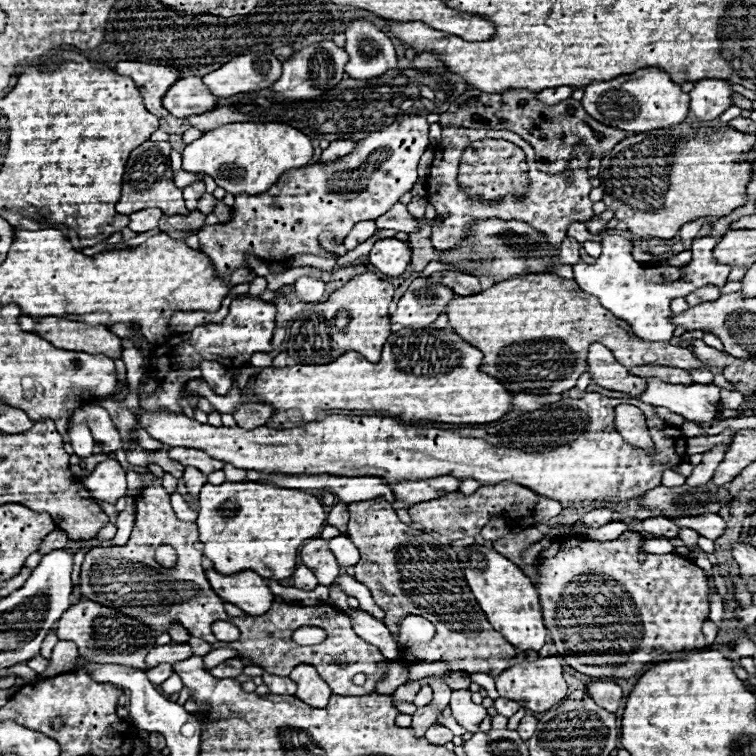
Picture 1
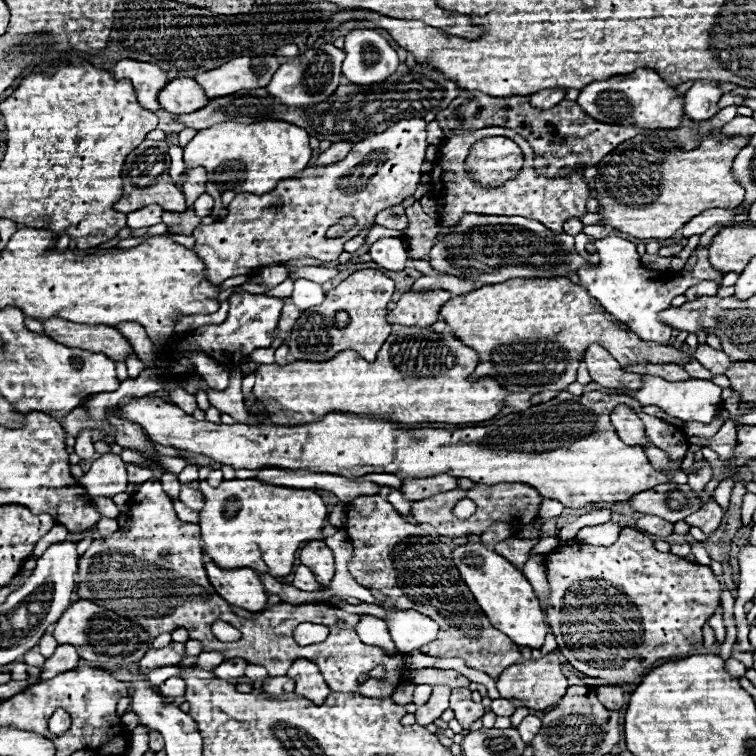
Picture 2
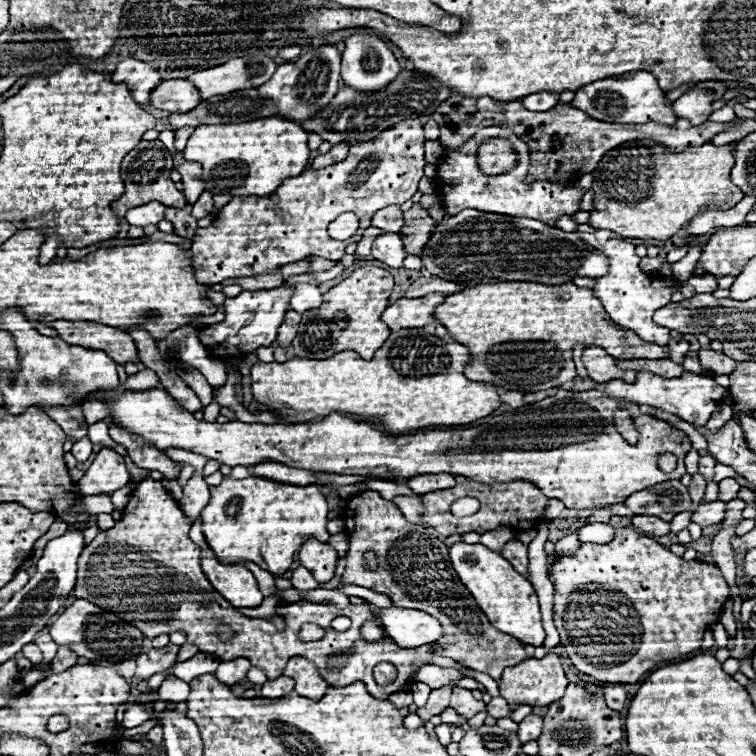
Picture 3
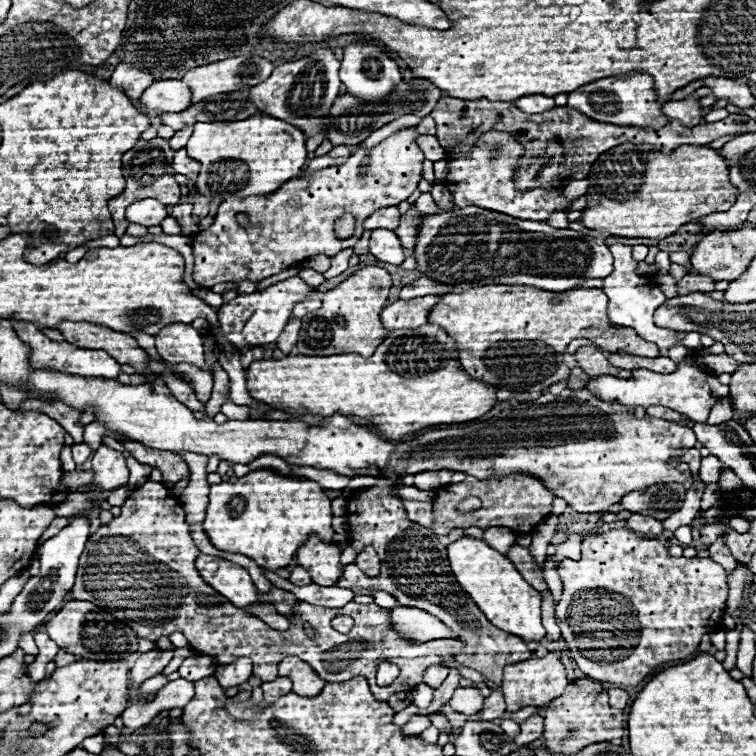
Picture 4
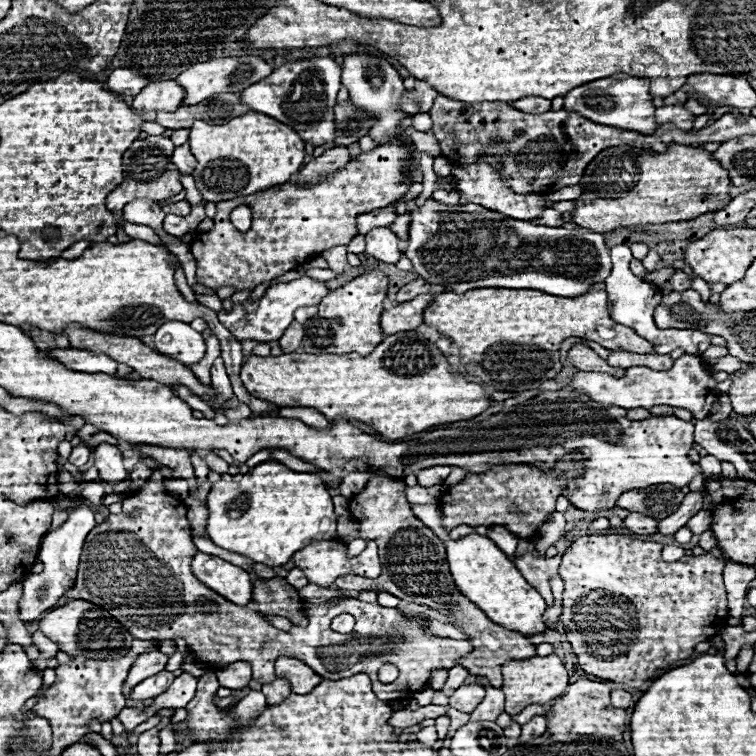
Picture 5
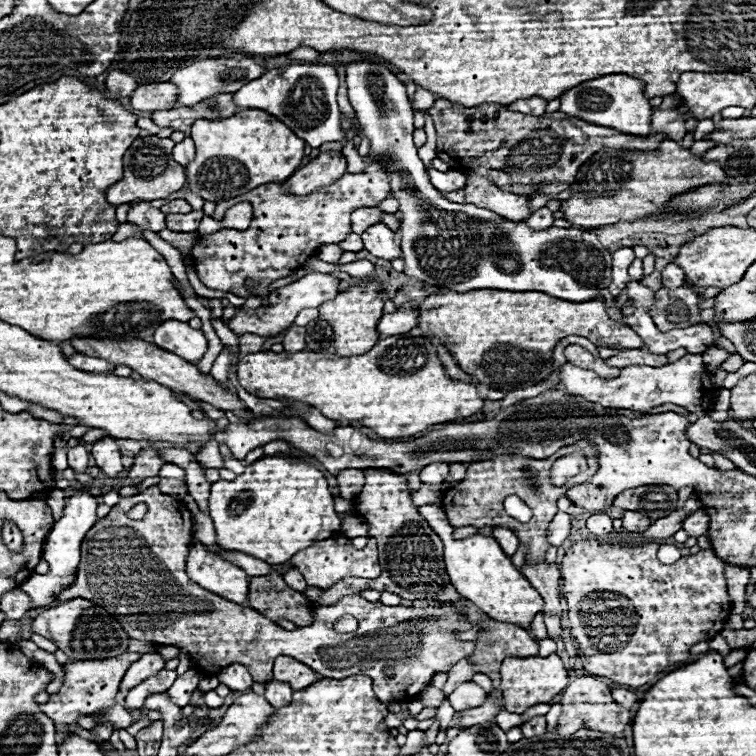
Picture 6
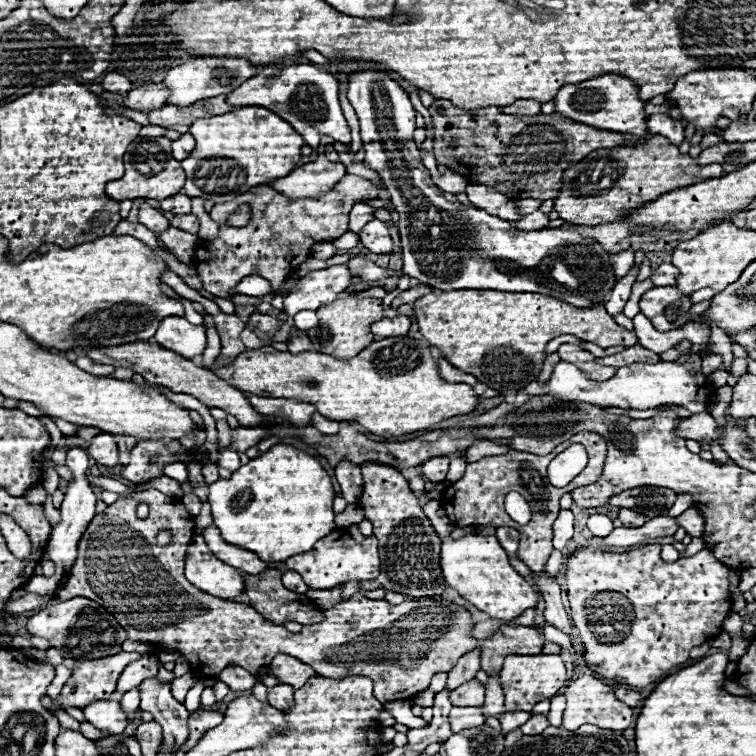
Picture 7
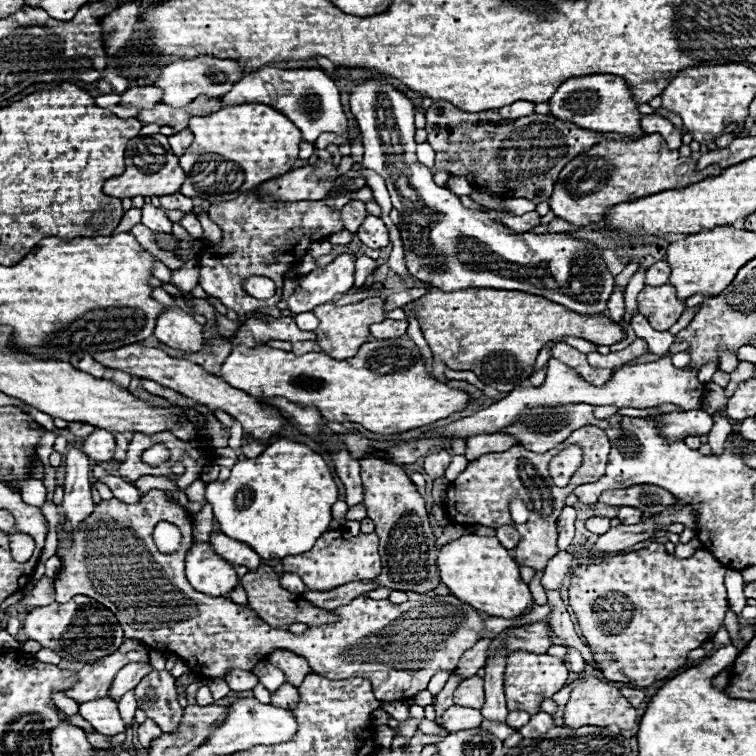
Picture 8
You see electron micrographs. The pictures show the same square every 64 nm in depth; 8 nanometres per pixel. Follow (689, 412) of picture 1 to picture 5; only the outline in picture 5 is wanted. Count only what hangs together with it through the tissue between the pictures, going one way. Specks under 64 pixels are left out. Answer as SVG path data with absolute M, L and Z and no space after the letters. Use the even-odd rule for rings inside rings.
M692 354L680 356L674 362L674 366L666 372L650 370L646 366L632 366L626 370L624 378L614 378L610 374L600 374L600 372L580 372L578 370L576 376L572 378L570 388L584 392L592 400L606 404L606 406L620 406L626 410L632 410L632 408L648 410L652 406L666 404L666 406L674 406L674 408L684 408L684 410L692 412L692 416L698 420L704 420L708 416L712 404L716 402L716 398L728 392L726 384L716 382L712 378L710 370L704 368L700 358L692 356Z

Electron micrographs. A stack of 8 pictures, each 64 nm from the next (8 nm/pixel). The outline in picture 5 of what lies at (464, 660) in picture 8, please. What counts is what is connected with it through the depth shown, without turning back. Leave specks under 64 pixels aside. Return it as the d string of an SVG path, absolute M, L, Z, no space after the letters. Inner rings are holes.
M454 666L454 668L450 668L450 676L448 676L448 680L446 680L446 684L442 686L442 694L444 696L452 696L452 692L460 686L460 684L464 684L464 680L468 678L470 674L468 674L468 670L466 668L462 668L462 666Z

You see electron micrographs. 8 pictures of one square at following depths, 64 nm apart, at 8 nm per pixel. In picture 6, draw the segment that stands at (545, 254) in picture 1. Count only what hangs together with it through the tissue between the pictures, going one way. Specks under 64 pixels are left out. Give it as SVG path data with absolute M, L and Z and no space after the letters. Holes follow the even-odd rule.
M370 60L350 62L346 66L346 84L348 84L350 104L356 110L356 116L362 124L362 134L370 140L370 156L388 162L392 198L400 202L400 212L402 212L400 232L402 232L402 254L406 260L404 274L454 292L468 292L480 288L516 290L516 292L536 290L572 302L586 302L604 292L604 288L612 280L610 252L588 230L556 228L556 226L534 230L524 222L504 220L502 216L496 216L494 212L488 212L484 208L476 208L474 204L454 204L440 196L440 192L428 182L424 164L418 158L416 146L412 142L414 110L410 108L406 86L384 64Z

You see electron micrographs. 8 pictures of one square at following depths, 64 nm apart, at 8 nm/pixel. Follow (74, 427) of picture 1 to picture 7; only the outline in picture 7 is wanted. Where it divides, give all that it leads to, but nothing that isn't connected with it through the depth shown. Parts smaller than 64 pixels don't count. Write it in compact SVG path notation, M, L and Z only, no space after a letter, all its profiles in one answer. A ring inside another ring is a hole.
M70 448L68 450L68 458L66 458L66 466L70 466L72 474L74 474L74 480L70 482L68 490L66 490L66 496L64 496L64 502L62 502L62 508L60 508L60 522L56 524L56 528L52 530L52 536L48 540L48 546L46 546L46 552L48 552L48 560L52 560L56 564L56 570L50 578L44 578L44 576L38 576L38 578L32 578L28 580L28 584L24 584L26 592L32 592L32 594L40 594L40 596L54 596L56 594L56 588L60 588L60 584L64 582L64 576L68 576L68 572L72 570L72 564L76 562L76 556L78 556L78 540L80 536L86 532L88 524L92 522L94 514L96 514L96 502L98 502L98 496L94 494L94 490L90 488L90 484L86 482L86 472L88 472L88 452L84 448Z

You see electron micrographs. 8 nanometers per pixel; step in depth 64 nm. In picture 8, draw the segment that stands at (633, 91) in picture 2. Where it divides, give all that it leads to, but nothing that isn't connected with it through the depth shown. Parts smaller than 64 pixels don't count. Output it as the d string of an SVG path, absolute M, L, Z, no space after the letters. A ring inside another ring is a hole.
M584 76L566 80L560 84L556 94L550 98L550 114L564 120L574 122L580 128L594 130L594 132L612 132L620 136L642 136L640 132L640 112L638 102L634 102L634 96L620 76Z

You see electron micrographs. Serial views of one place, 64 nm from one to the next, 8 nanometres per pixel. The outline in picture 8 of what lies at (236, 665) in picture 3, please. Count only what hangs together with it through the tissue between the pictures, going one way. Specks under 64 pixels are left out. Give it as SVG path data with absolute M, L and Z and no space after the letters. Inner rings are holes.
M230 670L224 674L224 680L228 682L230 690L234 692L244 692L244 690L252 690L256 684L258 684L258 678L252 674L252 672L246 672L246 670Z

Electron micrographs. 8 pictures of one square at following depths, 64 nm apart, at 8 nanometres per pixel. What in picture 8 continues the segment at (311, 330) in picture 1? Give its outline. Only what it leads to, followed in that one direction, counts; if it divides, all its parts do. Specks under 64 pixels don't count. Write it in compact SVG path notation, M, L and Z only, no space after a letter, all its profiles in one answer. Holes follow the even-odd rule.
M366 298L362 302L346 304L346 306L322 304L314 308L314 314L320 320L320 326L314 330L320 350L332 358L352 358L356 354L356 348L360 348L360 344L366 344L370 340L370 332L368 332L370 324L382 322L386 318L382 306L384 306L382 298Z

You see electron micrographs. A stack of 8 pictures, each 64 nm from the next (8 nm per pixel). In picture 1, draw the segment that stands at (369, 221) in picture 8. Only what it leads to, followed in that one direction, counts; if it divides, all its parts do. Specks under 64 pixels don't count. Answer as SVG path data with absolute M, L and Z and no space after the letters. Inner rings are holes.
M398 238L378 240L370 252L370 262L388 278L404 274L410 264L410 258L412 258L410 246Z

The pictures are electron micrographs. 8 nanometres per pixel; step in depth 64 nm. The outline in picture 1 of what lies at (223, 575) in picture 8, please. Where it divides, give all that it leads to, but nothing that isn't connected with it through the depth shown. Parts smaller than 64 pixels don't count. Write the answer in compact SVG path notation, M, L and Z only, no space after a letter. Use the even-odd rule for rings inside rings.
M208 570L208 580L224 602L238 606L250 616L266 614L274 602L268 582L252 570L244 570L234 576L222 576L214 570Z

